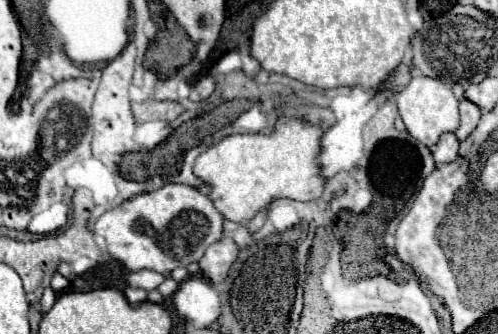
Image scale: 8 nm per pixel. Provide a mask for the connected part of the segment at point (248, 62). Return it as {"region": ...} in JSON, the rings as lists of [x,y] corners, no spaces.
{"region":[[[243,55],[243,73],[247,77],[255,77],[259,73],[259,69],[261,69],[261,65],[257,63],[257,59],[253,59],[251,55]]]}

